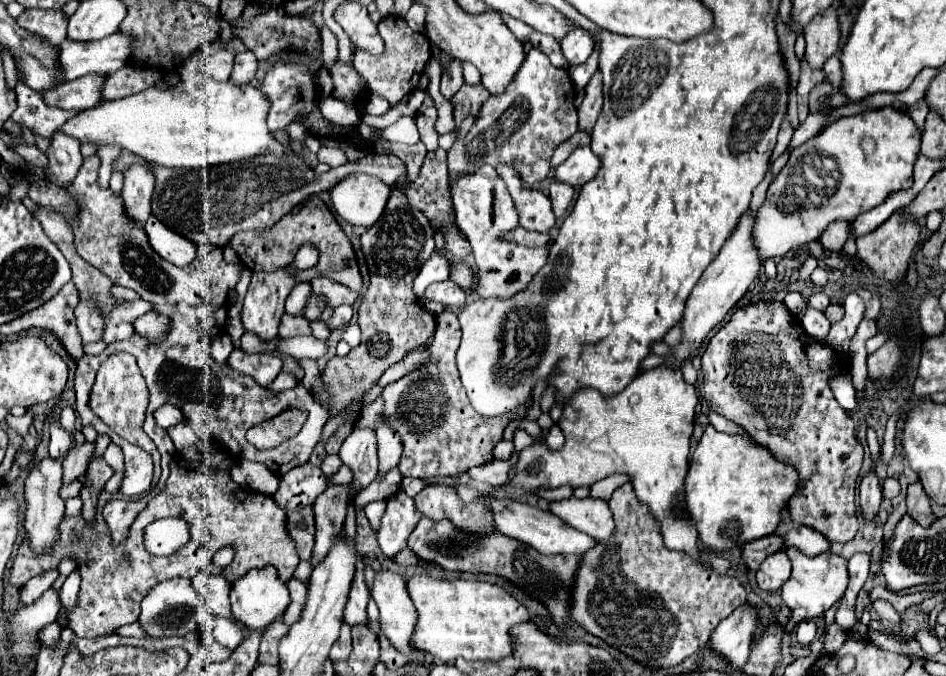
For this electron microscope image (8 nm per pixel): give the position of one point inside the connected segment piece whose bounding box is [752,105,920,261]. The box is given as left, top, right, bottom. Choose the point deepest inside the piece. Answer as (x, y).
(829, 177)

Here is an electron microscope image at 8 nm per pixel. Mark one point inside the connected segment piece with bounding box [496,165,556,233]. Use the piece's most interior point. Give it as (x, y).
(534, 208)

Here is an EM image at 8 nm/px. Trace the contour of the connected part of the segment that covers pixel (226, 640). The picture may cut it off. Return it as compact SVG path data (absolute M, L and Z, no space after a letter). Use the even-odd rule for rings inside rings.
M216 617L213 636L217 642L234 650L242 641L241 630L223 617Z

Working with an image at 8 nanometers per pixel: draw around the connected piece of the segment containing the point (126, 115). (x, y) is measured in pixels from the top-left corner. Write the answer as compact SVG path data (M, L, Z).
M198 77L198 79L182 79L182 83L174 89L152 87L118 101L100 101L92 109L76 113L58 131L78 139L82 145L84 143L94 143L98 147L118 145L156 165L196 169L196 167L252 159L268 151L284 155L284 147L270 135L266 127L266 113L268 113L268 101L258 87L252 87L252 85L238 87L230 81L220 83L208 77Z

